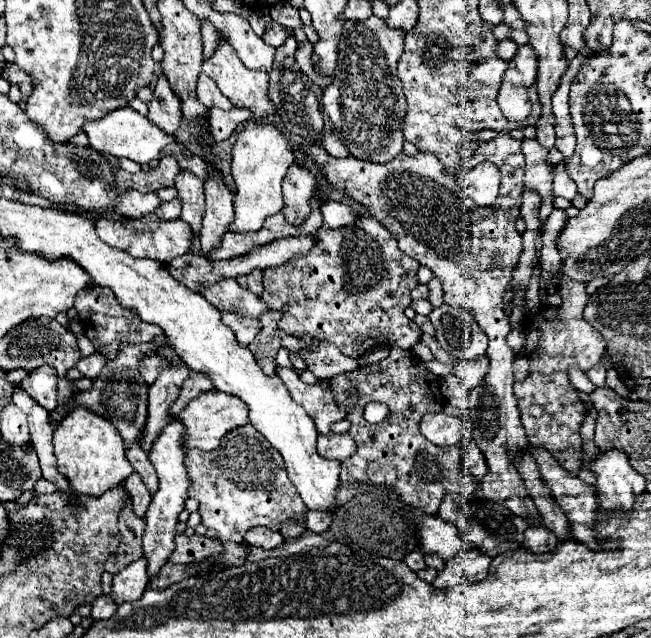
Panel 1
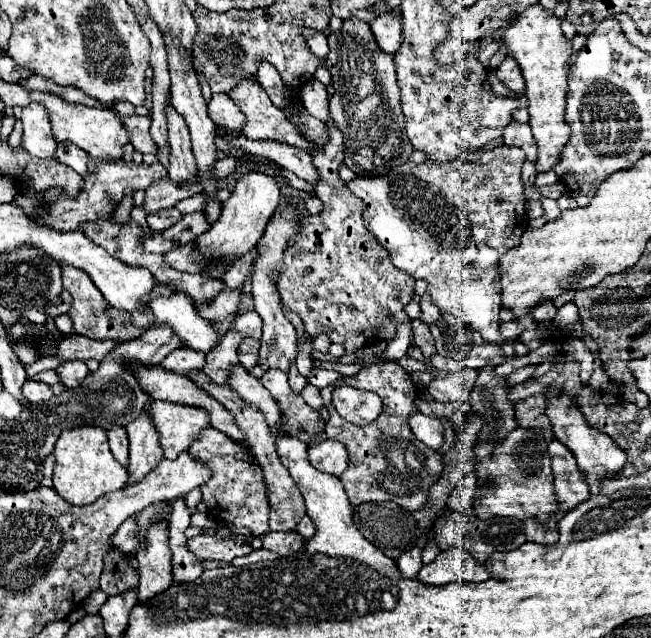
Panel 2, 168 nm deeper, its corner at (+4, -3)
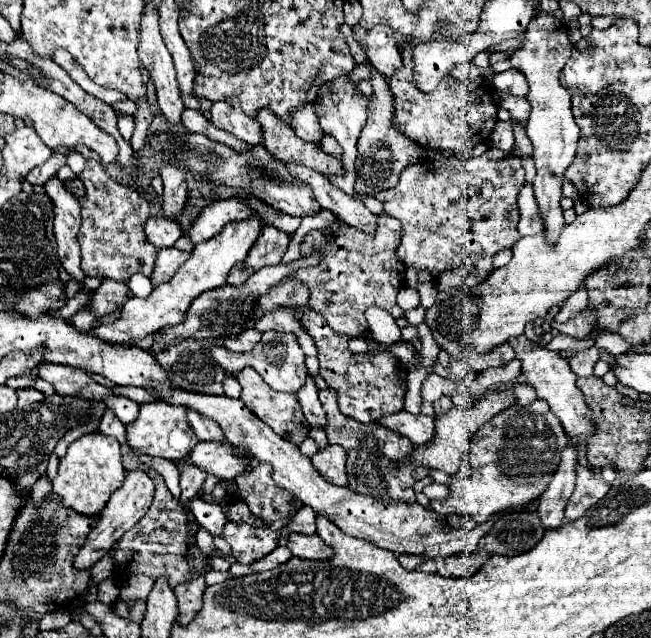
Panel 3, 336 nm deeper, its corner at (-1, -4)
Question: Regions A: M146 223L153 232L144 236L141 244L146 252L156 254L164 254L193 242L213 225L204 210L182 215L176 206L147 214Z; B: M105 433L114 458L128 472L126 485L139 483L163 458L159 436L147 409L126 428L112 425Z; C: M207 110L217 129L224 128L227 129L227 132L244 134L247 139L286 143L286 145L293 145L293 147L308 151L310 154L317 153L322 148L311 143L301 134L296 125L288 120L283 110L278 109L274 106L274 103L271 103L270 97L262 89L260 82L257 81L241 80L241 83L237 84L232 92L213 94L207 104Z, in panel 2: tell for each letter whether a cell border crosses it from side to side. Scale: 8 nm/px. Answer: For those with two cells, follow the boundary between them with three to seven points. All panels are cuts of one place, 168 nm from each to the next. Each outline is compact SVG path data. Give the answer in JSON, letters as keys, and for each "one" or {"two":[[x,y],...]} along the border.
{"A":{"two":[[183,215],[166,229],[153,232]]},"B":{"two":[[125,428],[128,440],[126,468]]},"C":{"two":[[228,94],[244,116],[244,126],[241,133]]}}

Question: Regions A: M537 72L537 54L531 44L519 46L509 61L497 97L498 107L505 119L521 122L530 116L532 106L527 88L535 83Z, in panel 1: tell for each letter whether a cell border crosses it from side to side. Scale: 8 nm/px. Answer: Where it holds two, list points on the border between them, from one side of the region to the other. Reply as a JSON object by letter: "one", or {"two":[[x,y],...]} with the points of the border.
{"A":"one"}

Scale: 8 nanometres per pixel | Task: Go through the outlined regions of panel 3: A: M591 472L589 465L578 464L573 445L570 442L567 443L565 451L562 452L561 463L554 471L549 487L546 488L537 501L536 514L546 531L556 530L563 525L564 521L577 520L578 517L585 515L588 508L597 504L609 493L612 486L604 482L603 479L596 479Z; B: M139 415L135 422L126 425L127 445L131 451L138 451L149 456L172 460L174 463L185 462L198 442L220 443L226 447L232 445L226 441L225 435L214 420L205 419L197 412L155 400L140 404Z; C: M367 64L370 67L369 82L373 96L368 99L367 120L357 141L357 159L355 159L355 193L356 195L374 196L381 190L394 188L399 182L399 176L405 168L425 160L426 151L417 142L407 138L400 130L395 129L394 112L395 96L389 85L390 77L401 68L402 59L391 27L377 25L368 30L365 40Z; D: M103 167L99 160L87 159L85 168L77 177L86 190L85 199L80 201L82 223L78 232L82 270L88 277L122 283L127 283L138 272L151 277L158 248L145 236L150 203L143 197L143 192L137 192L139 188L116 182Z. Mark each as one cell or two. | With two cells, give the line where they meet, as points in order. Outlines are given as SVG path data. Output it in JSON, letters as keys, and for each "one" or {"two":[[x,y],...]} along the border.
{"A":{"two":[[577,463],[573,489],[564,507],[564,518],[566,520]]},"B":{"two":[[187,409],[186,419],[198,441]]},"C":{"two":[[367,59],[378,69],[389,79]]},"D":"one"}

